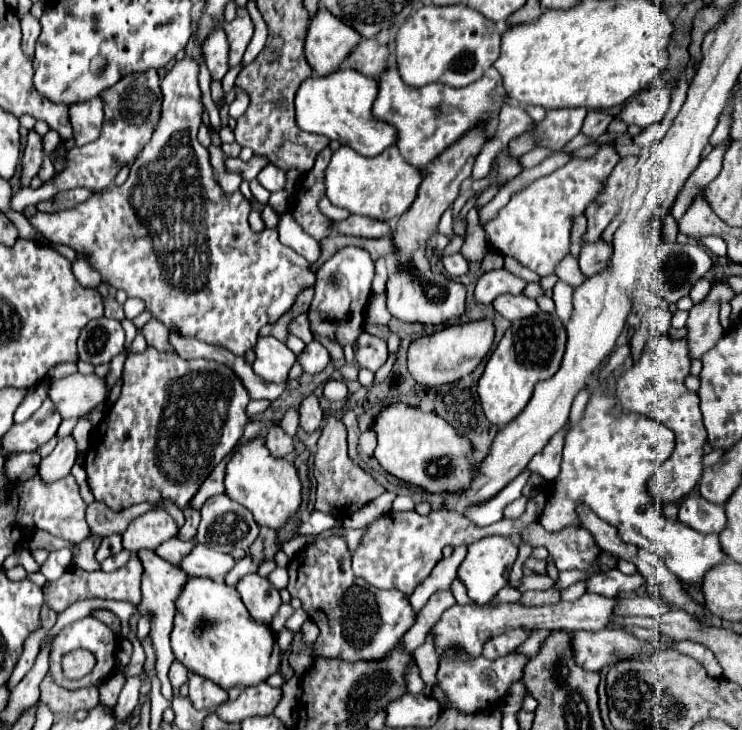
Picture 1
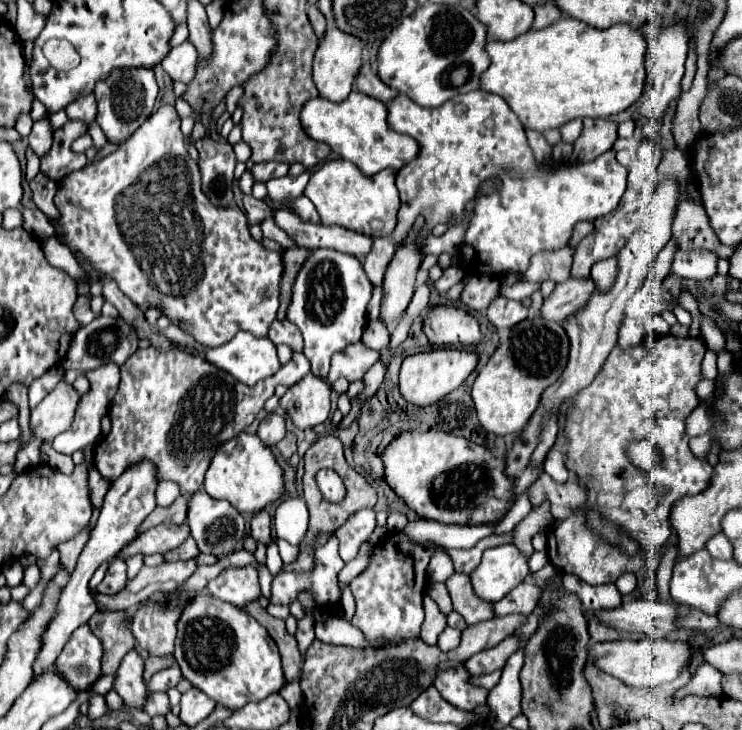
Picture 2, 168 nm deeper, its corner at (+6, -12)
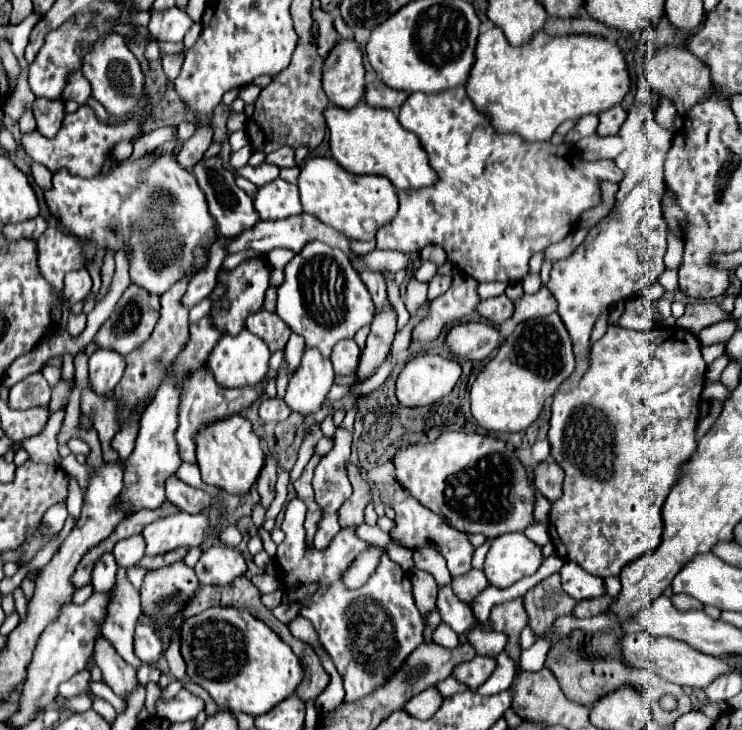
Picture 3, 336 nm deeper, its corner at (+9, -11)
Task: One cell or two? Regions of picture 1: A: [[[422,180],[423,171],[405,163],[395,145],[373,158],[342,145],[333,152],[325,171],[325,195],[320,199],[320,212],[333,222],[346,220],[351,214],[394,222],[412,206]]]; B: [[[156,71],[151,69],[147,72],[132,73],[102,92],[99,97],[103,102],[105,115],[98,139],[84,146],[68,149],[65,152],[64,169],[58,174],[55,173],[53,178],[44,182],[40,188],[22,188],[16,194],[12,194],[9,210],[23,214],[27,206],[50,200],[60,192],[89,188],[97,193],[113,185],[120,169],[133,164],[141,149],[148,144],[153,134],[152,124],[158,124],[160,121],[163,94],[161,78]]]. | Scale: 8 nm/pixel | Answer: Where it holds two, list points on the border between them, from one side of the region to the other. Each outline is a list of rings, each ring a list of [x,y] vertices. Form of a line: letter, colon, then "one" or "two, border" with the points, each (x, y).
A: two, border (325, 194), (334, 205), (343, 207), (351, 213)
B: one

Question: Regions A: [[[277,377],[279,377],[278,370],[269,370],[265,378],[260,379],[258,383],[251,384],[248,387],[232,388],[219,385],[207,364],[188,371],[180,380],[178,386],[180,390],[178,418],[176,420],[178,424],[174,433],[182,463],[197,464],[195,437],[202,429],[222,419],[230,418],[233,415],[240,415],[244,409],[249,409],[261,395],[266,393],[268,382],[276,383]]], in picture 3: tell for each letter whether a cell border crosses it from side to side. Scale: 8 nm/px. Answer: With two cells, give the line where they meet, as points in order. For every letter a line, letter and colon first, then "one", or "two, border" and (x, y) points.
A: one

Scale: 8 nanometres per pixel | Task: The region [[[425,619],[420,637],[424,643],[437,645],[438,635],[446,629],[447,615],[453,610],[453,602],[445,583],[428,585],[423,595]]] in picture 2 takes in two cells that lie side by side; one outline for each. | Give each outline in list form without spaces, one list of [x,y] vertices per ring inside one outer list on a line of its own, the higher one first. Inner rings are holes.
[[[435,583],[428,585],[426,592],[429,593],[431,599],[433,599],[435,603],[438,604],[440,611],[444,615],[448,615],[450,612],[452,612],[453,602],[445,583]]]
[[[429,593],[423,595],[423,607],[425,619],[421,626],[420,637],[424,643],[429,645],[437,645],[438,635],[446,629],[447,615],[440,611],[440,607]]]

